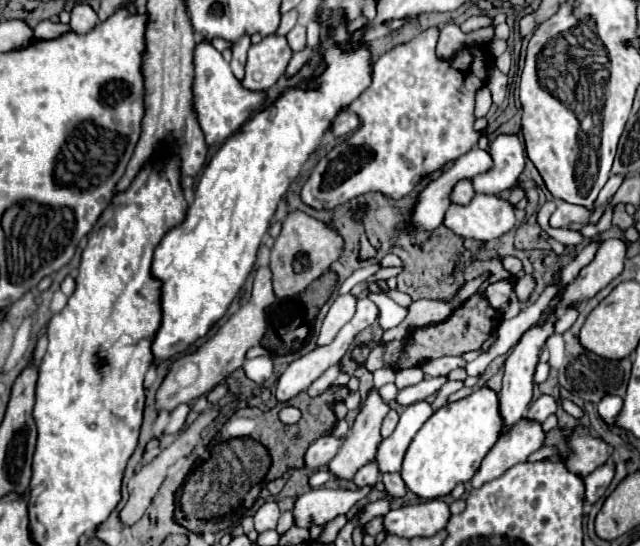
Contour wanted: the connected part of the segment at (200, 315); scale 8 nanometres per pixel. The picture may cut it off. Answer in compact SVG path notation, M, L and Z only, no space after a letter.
M363 31L351 35L347 53L343 53L339 47L323 51L327 71L319 79L311 81L307 91L301 91L297 87L285 89L271 107L251 117L237 133L233 133L205 167L195 189L195 201L189 205L185 221L165 233L165 239L161 239L153 255L151 275L161 281L161 327L151 345L153 365L159 365L187 351L197 339L205 337L207 331L227 313L231 301L235 299L255 265L257 249L269 229L271 217L281 197L295 181L309 155L319 147L319 139L331 127L339 111L355 101L371 83L369 51L365 45L359 45L361 35Z

